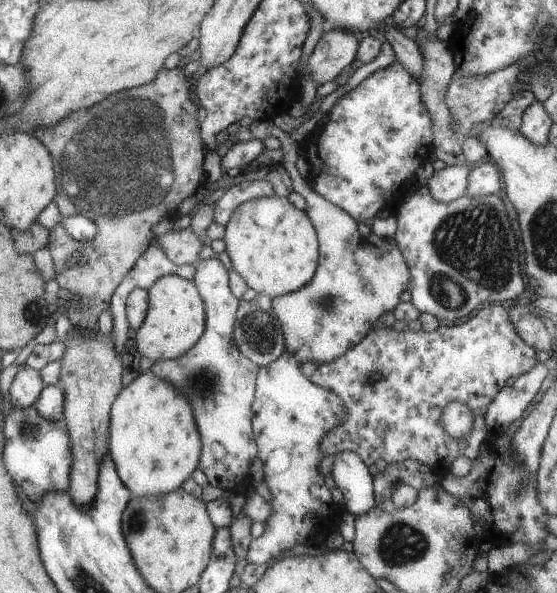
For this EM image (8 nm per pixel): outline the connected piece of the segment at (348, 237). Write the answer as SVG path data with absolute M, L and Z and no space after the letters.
M274 125L270 136L281 142L279 163L292 181L292 191L305 200L304 212L315 228L319 250L317 269L309 284L291 294L274 297L271 310L280 323L285 350L302 364L311 360L322 364L358 344L379 316L393 311L401 292L408 291L408 269L401 252L389 239L372 233L361 236L351 216L307 186L295 168L299 143Z

